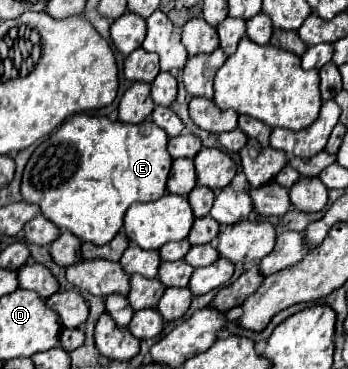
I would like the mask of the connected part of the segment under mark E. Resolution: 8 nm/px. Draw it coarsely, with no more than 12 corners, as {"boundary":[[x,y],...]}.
{"boundary":[[79,113],[21,195],[105,245],[165,193],[167,133]]}

